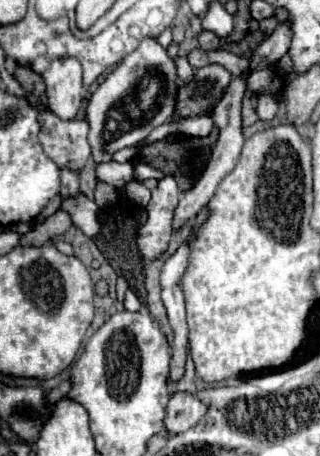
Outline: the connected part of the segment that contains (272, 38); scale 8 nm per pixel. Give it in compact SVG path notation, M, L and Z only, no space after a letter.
M290 20L280 22L278 28L256 48L256 52L252 54L250 64L254 64L254 68L268 68L270 64L278 62L288 52L290 40L292 40Z

